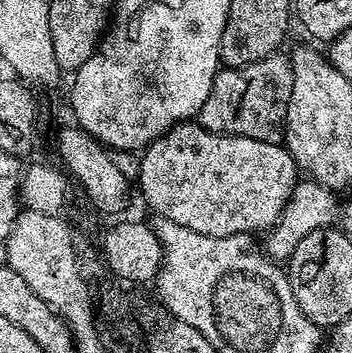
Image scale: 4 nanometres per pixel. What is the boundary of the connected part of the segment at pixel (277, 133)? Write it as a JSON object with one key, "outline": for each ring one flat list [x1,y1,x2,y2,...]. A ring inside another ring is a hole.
{"outline":[[275,53,252,65,219,70,212,93,199,109,196,119,214,135,239,135,256,141,282,143,288,101,292,97,292,69,289,58]]}

